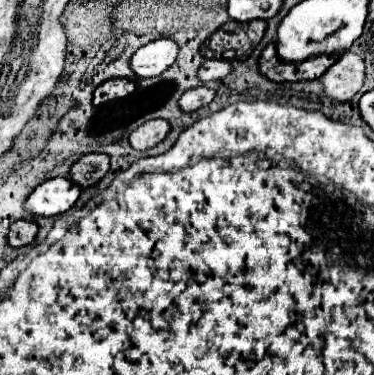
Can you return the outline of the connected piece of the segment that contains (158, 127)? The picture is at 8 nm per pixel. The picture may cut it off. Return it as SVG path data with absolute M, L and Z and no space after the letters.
M158 118L158 120L148 120L146 124L138 126L138 128L130 134L130 146L132 146L134 150L144 152L144 150L156 146L160 140L164 140L166 134L168 134L168 130L170 130L168 120L160 120L160 118Z

